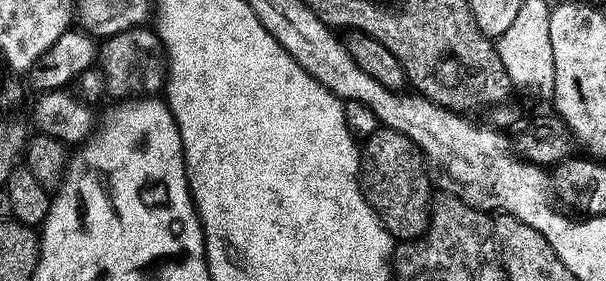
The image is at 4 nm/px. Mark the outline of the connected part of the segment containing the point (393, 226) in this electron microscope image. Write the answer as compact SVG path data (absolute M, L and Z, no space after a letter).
M391 130L381 131L374 143L376 149L372 152L372 177L366 180L368 200L393 241L417 240L427 231L434 209L432 176L428 173L429 161L425 149L406 138L406 134Z

